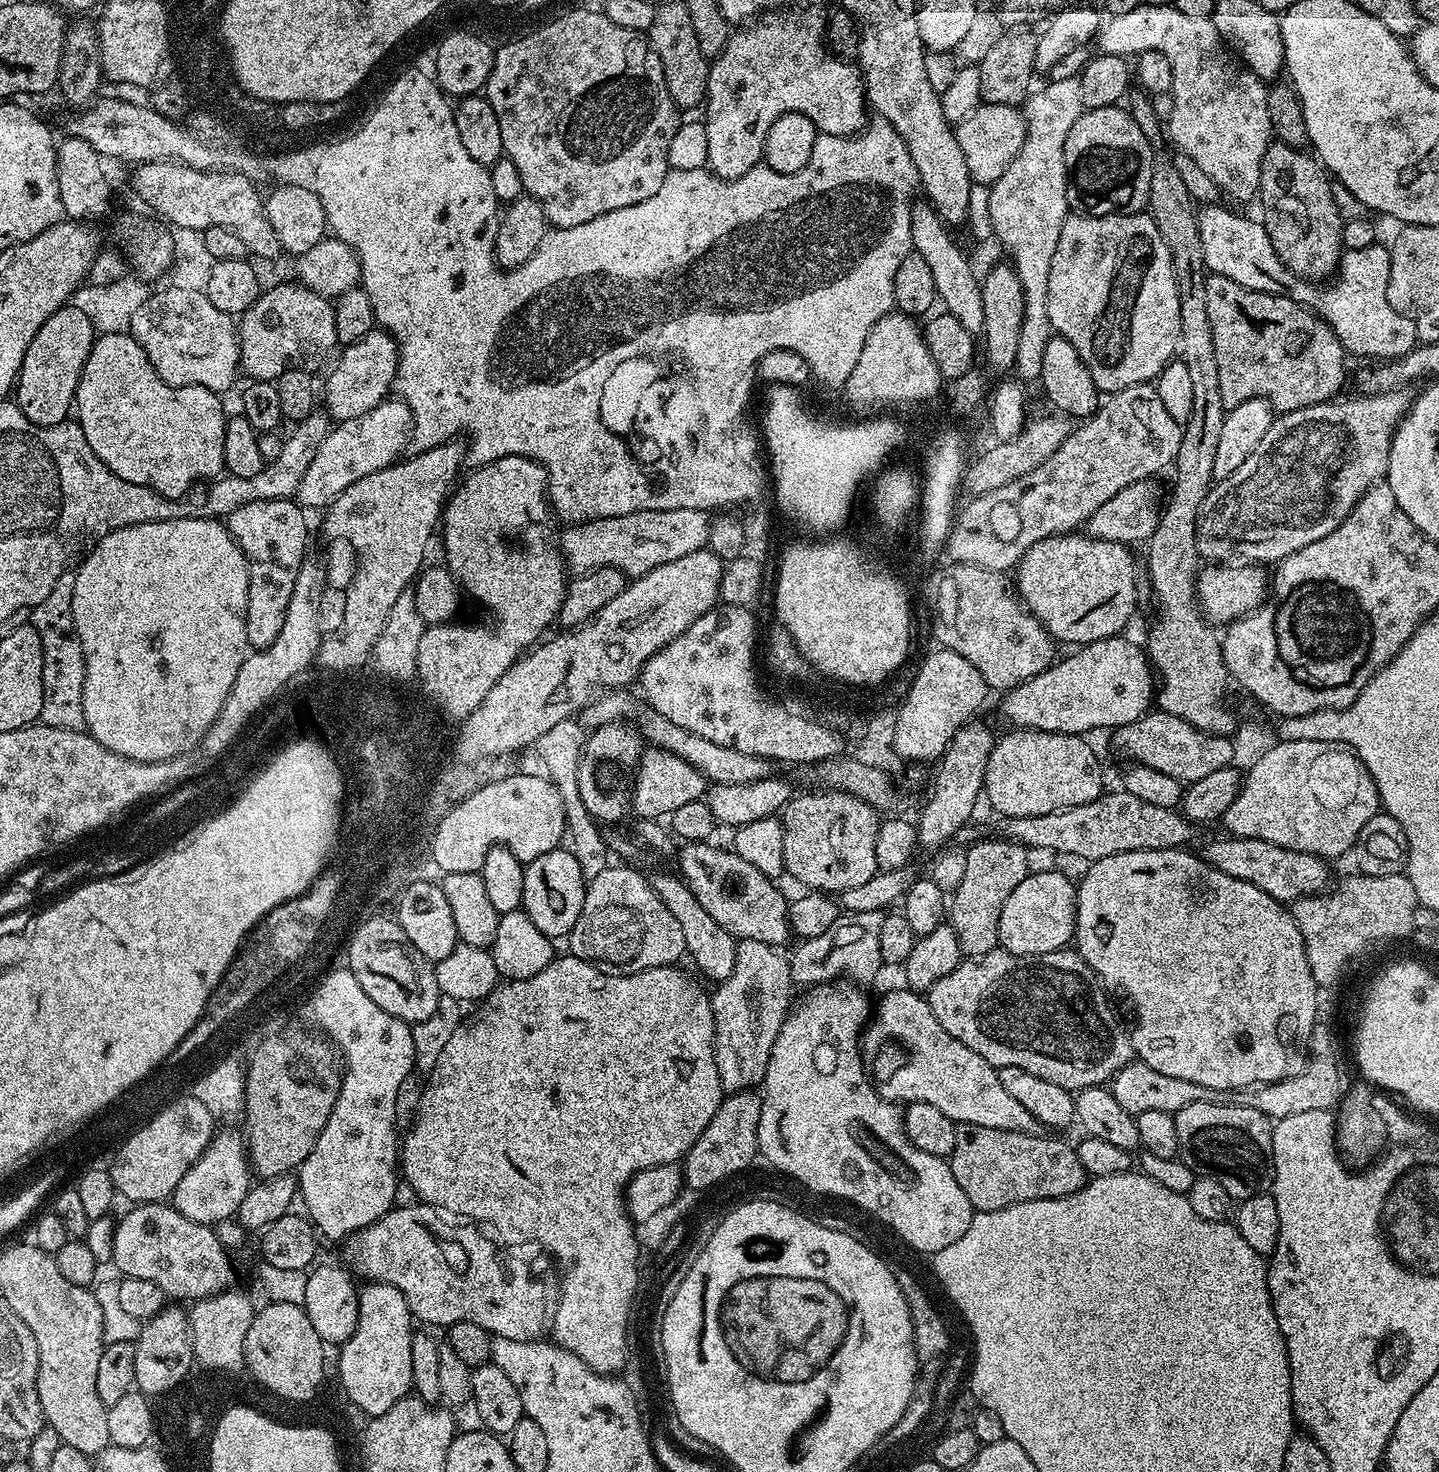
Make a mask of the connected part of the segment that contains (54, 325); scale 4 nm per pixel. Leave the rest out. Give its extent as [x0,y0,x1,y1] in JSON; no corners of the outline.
[14,306,94,426]

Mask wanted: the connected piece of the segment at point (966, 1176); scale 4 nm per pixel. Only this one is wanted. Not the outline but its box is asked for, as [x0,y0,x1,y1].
[950,1124,1089,1212]

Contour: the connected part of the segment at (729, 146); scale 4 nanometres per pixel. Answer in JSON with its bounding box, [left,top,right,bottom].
[702,8,870,180]

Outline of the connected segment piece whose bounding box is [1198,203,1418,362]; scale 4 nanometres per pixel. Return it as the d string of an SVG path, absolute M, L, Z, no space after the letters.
M1219 203L1206 204L1198 212L1198 234L1202 234L1202 258L1205 269L1213 276L1225 276L1238 286L1246 286L1255 292L1269 292L1275 296L1285 296L1294 302L1312 309L1320 315L1326 323L1334 330L1334 334L1342 342L1345 353L1356 356L1377 356L1375 359L1380 362L1396 360L1399 356L1405 356L1411 348L1415 348L1416 327L1410 318L1398 314L1394 306L1390 306L1390 298L1386 298L1386 286L1390 282L1390 262L1392 253L1383 243L1377 242L1366 246L1366 250L1347 250L1340 258L1338 269L1334 273L1334 281L1325 283L1324 289L1320 289L1319 283L1296 276L1282 262L1282 258L1274 250L1270 242L1270 235L1264 229L1259 219L1251 220L1248 216L1239 216L1228 208L1222 208Z

